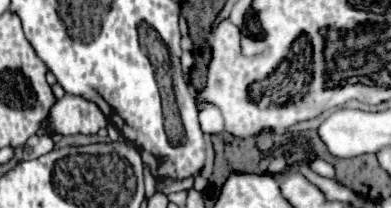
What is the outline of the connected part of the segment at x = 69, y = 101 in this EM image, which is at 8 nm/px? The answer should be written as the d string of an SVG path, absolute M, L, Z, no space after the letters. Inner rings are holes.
M64 94L50 112L50 124L44 126L48 132L60 132L64 136L84 132L92 134L104 128L108 120L104 120L102 110L88 100L82 100L74 94Z

